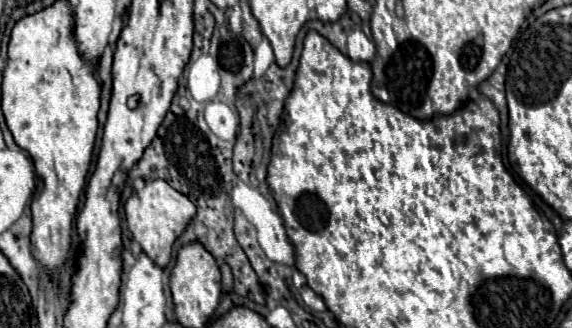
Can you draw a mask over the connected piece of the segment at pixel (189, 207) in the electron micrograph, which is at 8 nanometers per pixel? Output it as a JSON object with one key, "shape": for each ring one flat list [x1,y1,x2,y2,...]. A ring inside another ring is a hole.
{"shape":[[153,179,147,181,143,189,135,191,127,201,125,201,125,217,129,231,133,239,141,245,141,249,159,265,165,267,171,259,171,249,175,239,181,235,185,225,195,217,195,205,191,199,177,189,173,189,167,181,163,179]]}

